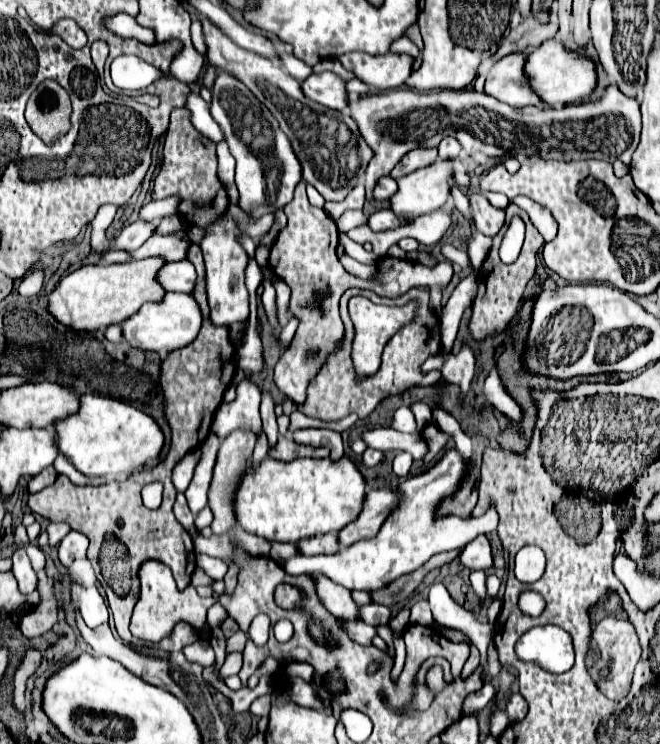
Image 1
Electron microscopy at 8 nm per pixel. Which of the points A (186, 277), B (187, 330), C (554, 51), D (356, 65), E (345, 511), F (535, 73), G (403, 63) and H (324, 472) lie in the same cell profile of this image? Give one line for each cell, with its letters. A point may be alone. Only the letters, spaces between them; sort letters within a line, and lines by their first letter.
A
B
C F
D G
E H

